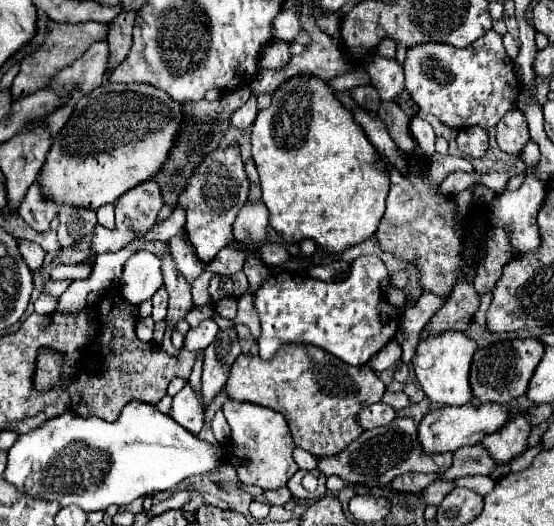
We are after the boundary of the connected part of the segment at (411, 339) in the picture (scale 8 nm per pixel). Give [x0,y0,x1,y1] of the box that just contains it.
[400,290,446,364]

